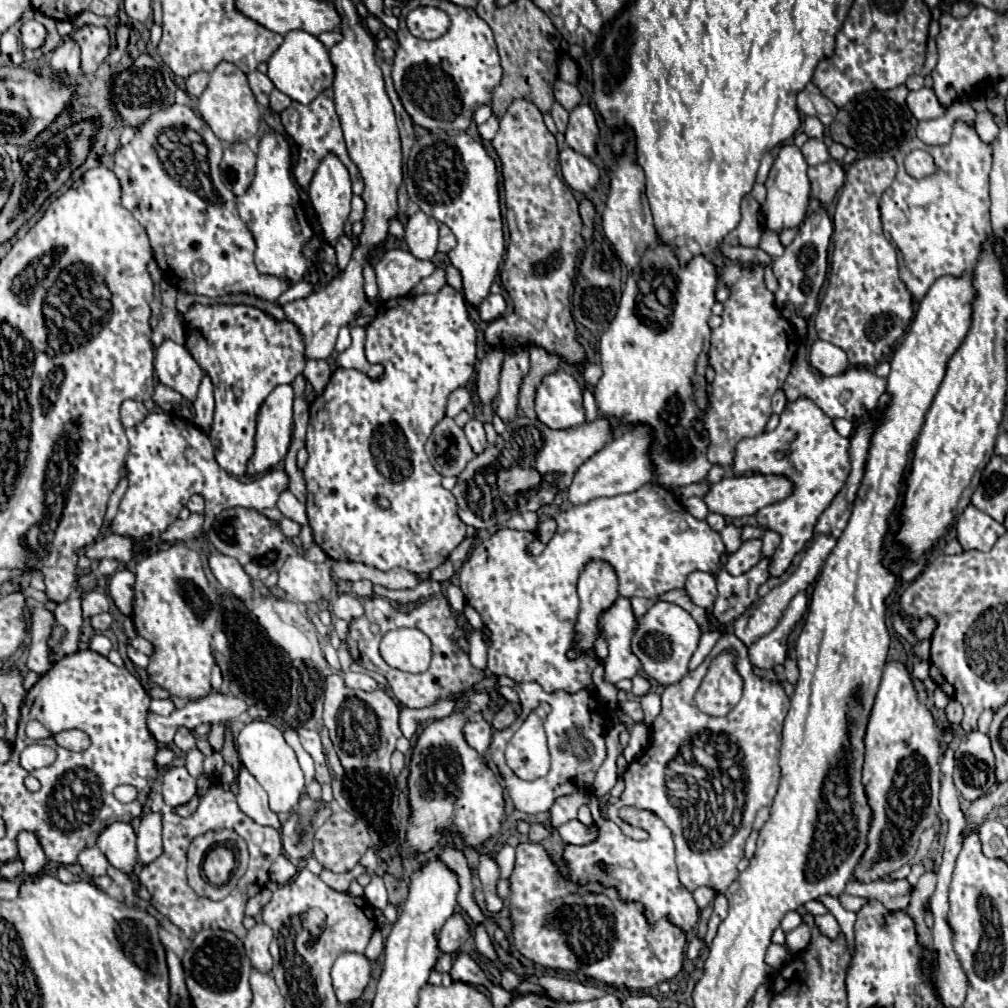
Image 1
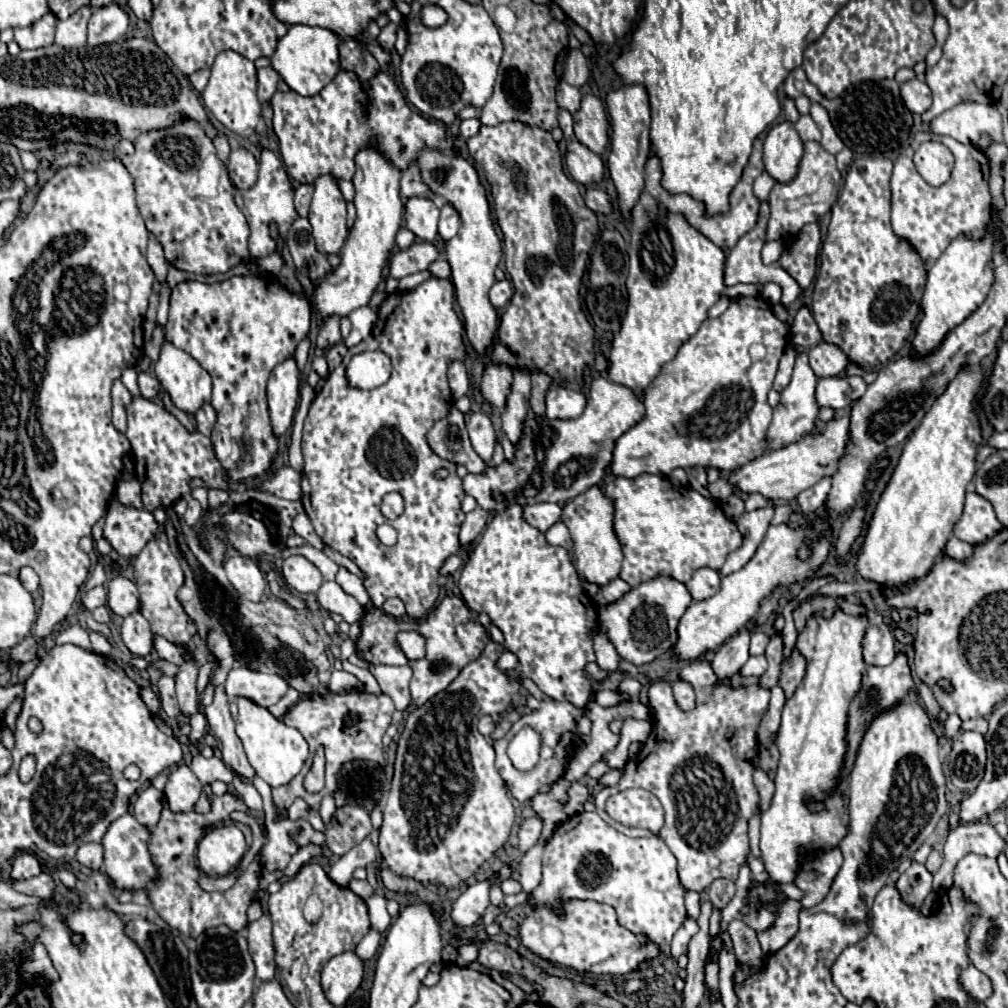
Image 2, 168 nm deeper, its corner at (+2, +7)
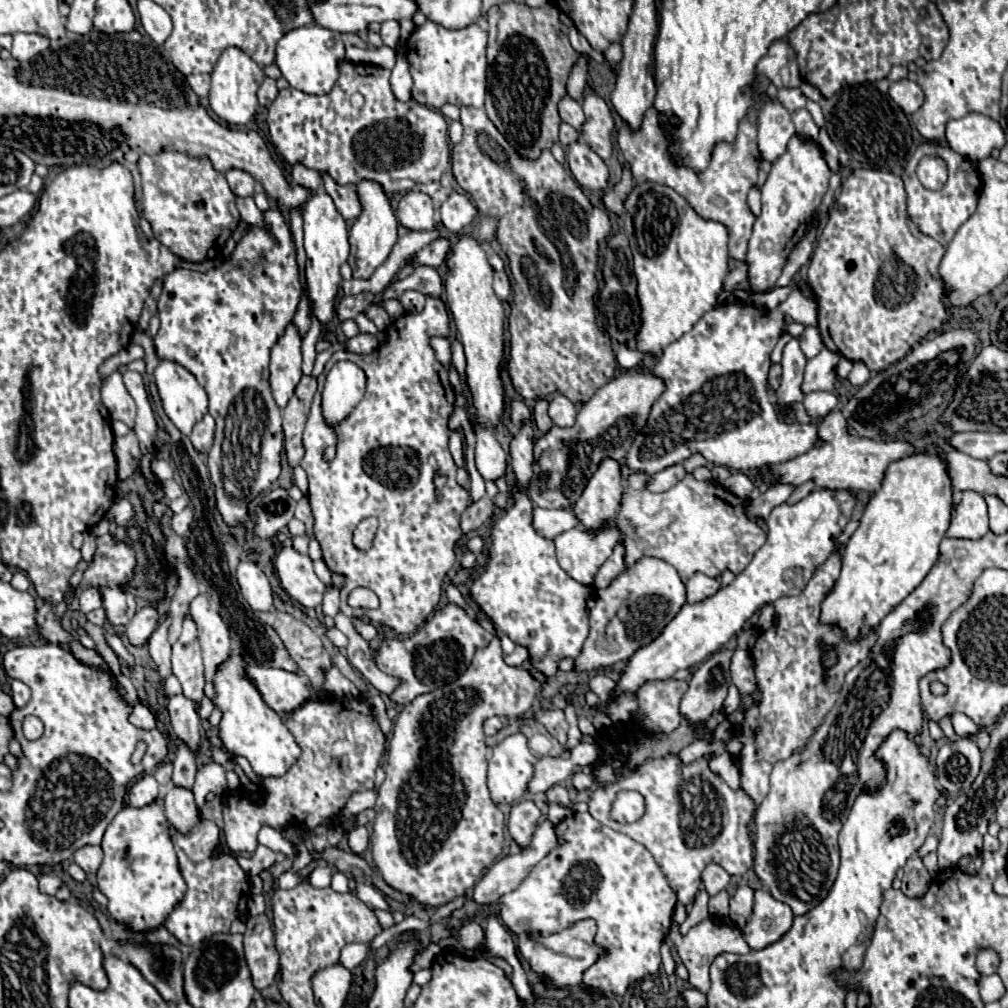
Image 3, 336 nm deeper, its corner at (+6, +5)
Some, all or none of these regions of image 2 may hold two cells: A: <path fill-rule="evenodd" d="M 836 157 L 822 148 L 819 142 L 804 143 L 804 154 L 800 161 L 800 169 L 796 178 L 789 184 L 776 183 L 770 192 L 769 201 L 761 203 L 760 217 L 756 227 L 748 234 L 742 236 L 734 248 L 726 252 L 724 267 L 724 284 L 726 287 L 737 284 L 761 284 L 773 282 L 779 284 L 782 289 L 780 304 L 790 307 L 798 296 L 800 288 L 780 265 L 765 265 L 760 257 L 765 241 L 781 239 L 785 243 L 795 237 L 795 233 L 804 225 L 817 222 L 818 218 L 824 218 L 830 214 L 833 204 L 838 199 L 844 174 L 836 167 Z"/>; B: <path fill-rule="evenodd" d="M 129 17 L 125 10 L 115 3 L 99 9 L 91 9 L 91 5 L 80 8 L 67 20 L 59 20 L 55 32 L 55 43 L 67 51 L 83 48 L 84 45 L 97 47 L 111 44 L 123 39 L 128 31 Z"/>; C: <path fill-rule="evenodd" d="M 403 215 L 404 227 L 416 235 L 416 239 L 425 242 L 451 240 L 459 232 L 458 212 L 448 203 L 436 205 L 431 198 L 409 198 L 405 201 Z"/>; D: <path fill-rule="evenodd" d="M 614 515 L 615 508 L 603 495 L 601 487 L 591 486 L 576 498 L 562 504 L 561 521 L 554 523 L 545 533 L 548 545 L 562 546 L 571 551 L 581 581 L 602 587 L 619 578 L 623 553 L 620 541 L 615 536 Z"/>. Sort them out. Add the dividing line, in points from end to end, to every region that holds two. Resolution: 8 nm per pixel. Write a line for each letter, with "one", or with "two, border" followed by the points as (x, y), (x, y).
A: two, border (769, 201), (770, 212), (766, 224), (766, 240)
B: two, border (93, 9), (86, 22), (87, 44)
C: two, border (440, 206), (436, 227), (438, 237)
D: two, border (561, 521), (569, 531), (572, 543), (571, 550)

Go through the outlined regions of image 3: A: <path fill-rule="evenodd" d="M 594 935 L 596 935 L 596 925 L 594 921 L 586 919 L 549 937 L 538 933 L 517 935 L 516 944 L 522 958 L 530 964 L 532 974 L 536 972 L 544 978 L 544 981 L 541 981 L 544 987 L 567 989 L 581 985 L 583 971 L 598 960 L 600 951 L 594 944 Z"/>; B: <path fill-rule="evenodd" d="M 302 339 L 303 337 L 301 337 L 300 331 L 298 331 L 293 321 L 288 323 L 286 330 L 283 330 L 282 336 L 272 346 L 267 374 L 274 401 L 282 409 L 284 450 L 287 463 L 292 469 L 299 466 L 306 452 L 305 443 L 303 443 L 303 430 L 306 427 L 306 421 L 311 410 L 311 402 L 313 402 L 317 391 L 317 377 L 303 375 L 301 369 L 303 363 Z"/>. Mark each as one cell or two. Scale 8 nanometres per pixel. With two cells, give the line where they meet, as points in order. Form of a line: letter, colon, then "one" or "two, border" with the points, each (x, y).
A: one
B: two, border (303, 375), (294, 386), (293, 392), (283, 409)

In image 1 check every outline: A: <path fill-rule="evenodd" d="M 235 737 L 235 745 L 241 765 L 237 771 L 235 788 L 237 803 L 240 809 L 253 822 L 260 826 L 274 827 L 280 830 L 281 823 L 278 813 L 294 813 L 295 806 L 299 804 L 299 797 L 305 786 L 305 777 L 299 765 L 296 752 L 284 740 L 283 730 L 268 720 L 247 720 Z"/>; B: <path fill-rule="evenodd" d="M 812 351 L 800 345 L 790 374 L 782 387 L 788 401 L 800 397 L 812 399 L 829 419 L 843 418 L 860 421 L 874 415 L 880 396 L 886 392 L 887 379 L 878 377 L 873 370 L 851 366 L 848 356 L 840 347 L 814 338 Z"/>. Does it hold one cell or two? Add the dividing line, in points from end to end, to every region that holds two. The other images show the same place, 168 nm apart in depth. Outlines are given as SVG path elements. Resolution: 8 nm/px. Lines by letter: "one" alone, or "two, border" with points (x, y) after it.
A: two, border (241, 764), (263, 788), (268, 797), (268, 805), (277, 814)
B: two, border (808, 351), (808, 361), (820, 373), (827, 376), (838, 374), (849, 364)

